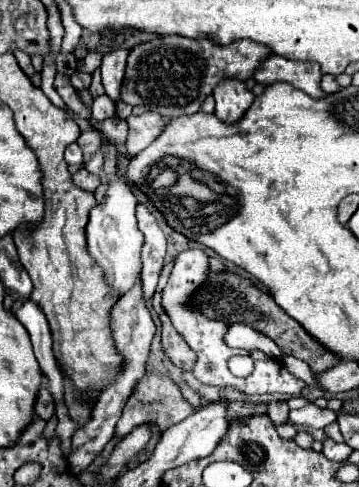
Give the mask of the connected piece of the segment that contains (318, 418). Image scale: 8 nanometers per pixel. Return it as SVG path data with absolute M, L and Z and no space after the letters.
M306 403L302 409L294 409L290 413L290 423L300 425L300 427L312 427L312 429L324 429L326 425L334 423L340 411L332 409L320 409L314 403Z

